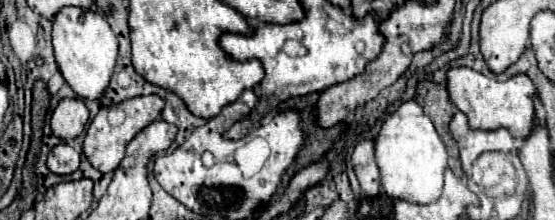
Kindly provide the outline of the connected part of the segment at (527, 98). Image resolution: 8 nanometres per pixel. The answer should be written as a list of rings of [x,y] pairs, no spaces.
[[[455,67],[447,75],[447,89],[451,101],[469,117],[471,129],[509,129],[515,139],[527,139],[535,123],[537,89],[527,75],[515,75],[507,81],[489,79],[469,67]]]

